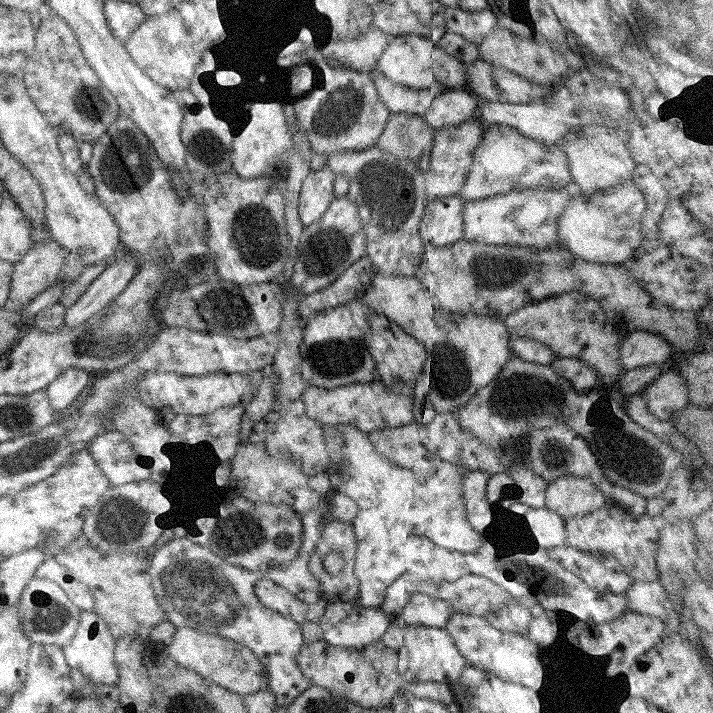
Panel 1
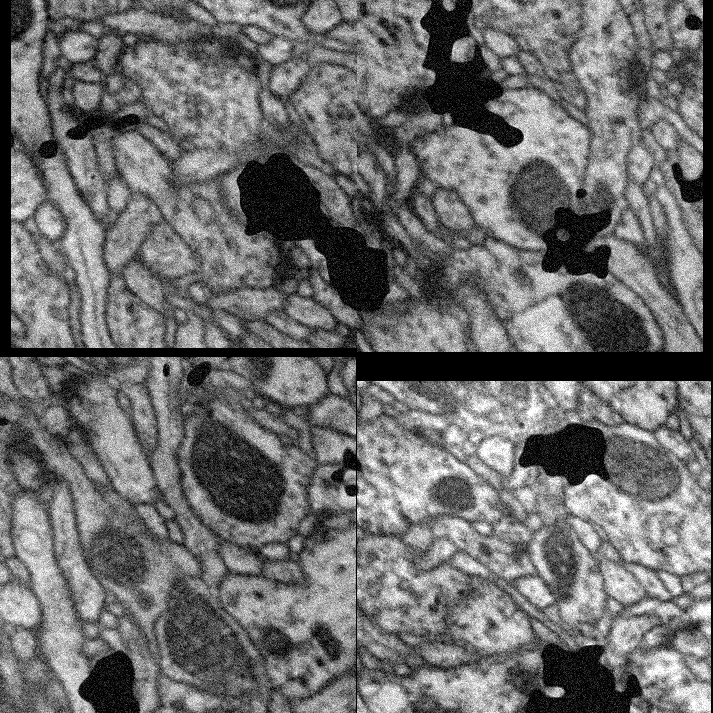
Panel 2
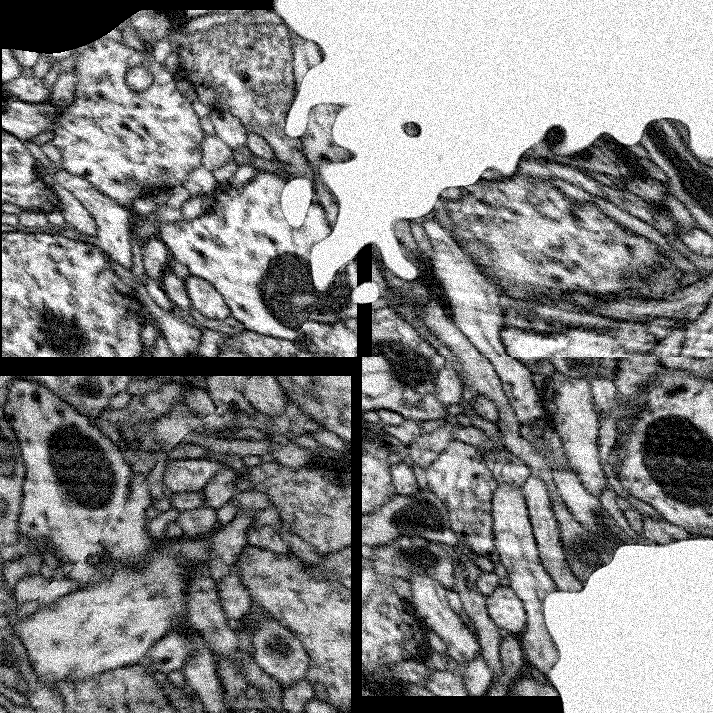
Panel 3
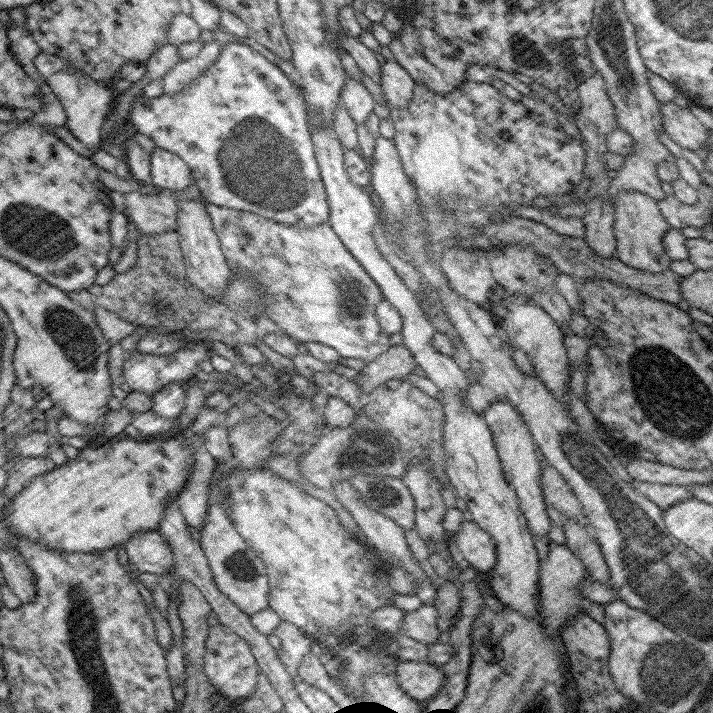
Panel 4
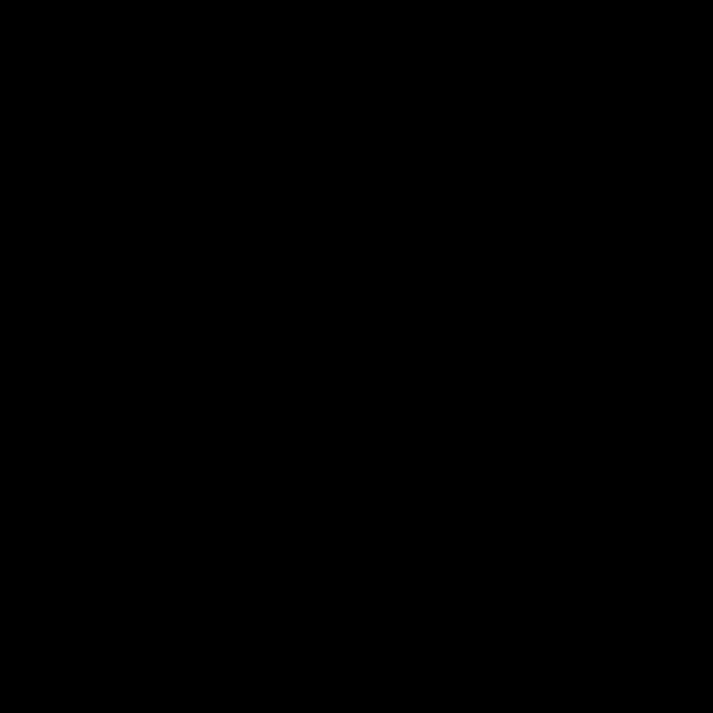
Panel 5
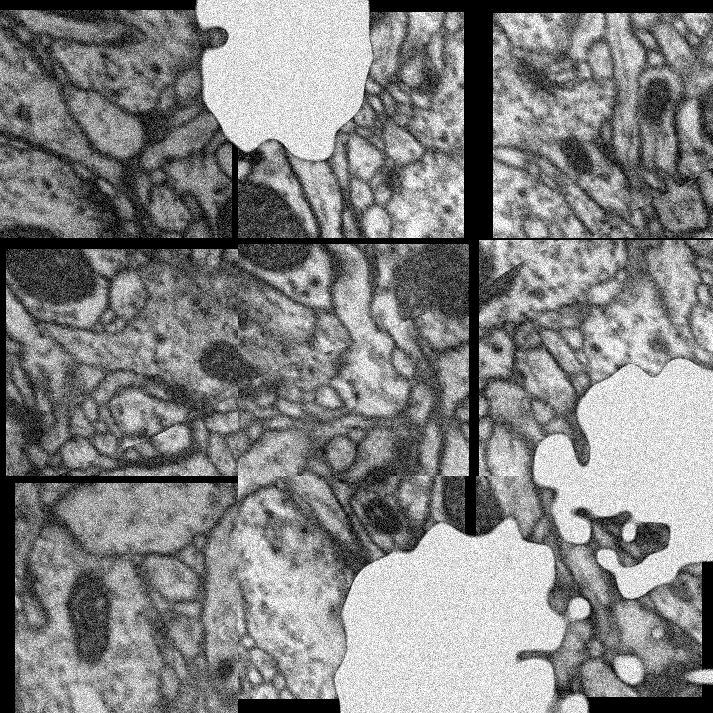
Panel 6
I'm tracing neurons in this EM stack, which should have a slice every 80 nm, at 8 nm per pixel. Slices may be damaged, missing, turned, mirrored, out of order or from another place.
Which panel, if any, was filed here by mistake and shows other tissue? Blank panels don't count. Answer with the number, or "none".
1

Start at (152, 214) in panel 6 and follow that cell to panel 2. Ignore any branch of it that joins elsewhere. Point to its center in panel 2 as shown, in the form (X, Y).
(453, 212)

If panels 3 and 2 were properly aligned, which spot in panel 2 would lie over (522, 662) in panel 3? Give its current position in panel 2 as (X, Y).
(33, 660)

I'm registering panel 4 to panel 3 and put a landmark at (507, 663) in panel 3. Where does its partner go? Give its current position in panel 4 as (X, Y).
(474, 601)

